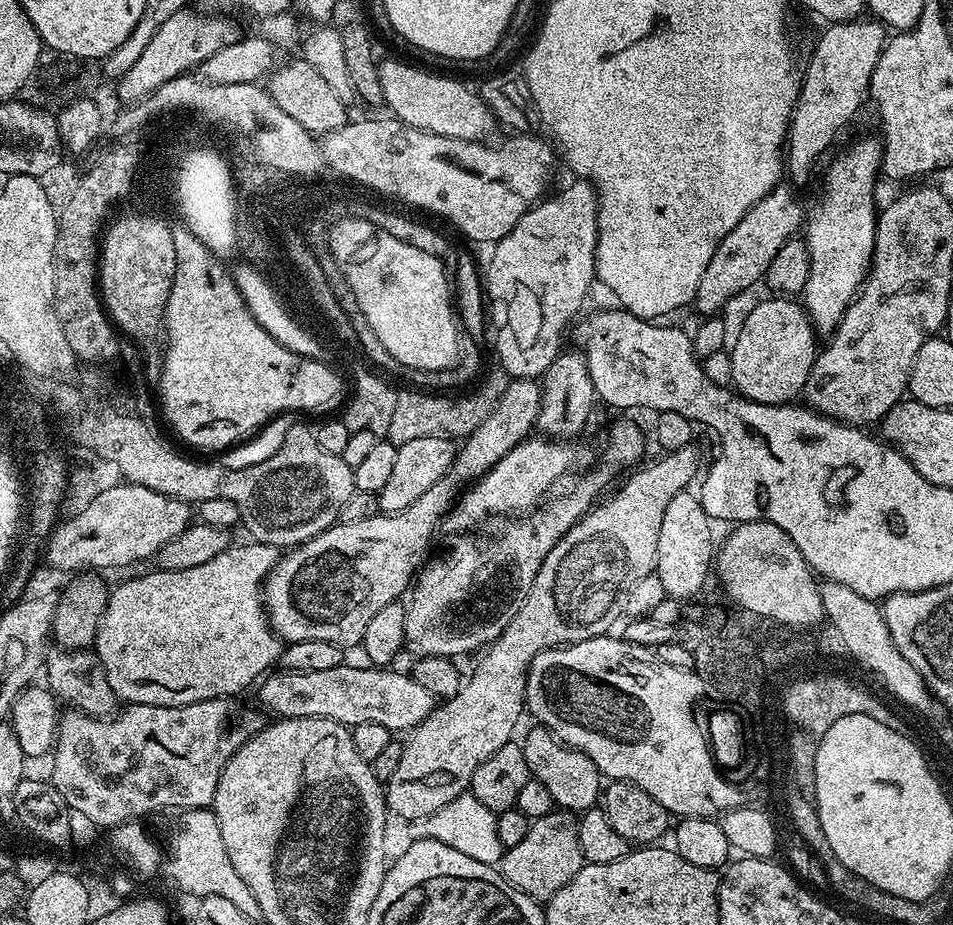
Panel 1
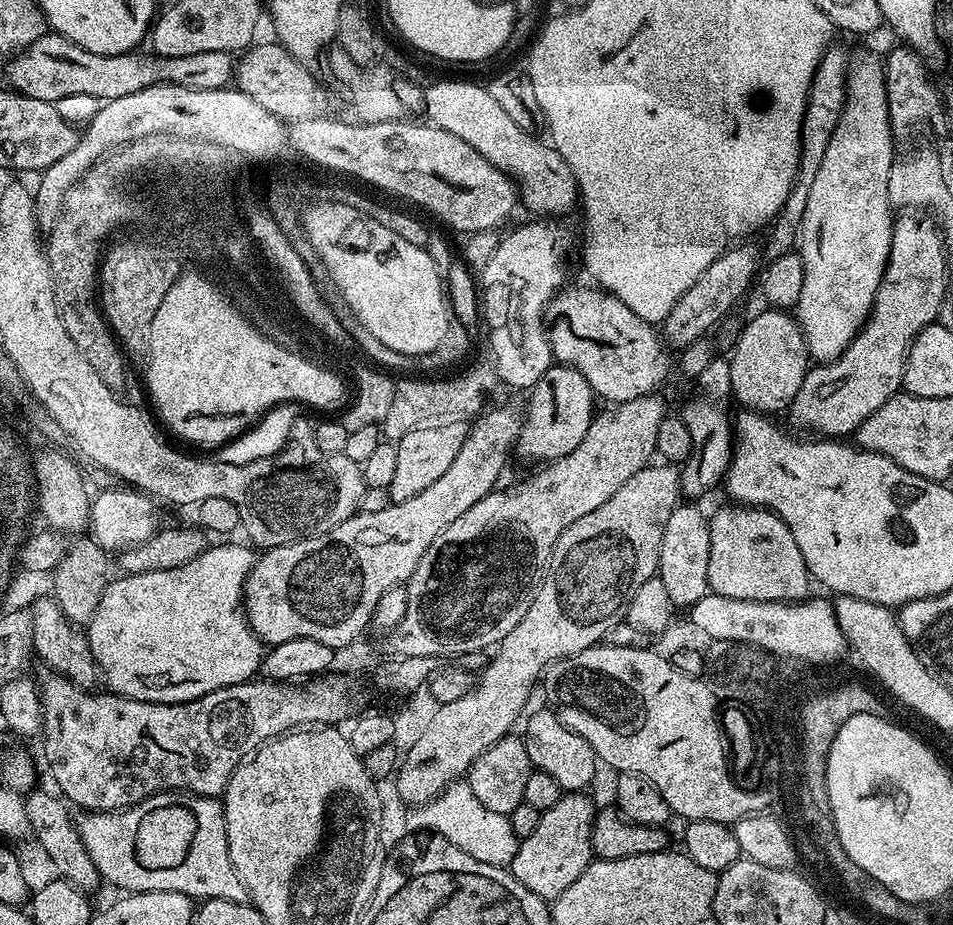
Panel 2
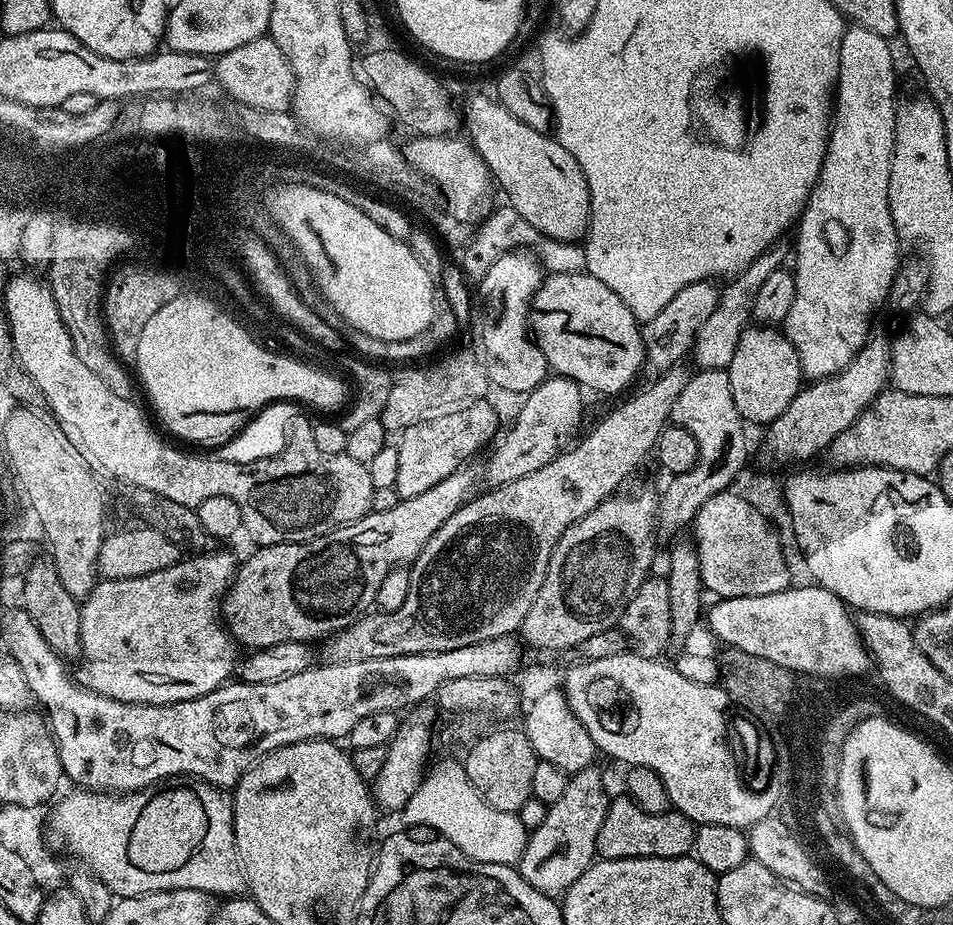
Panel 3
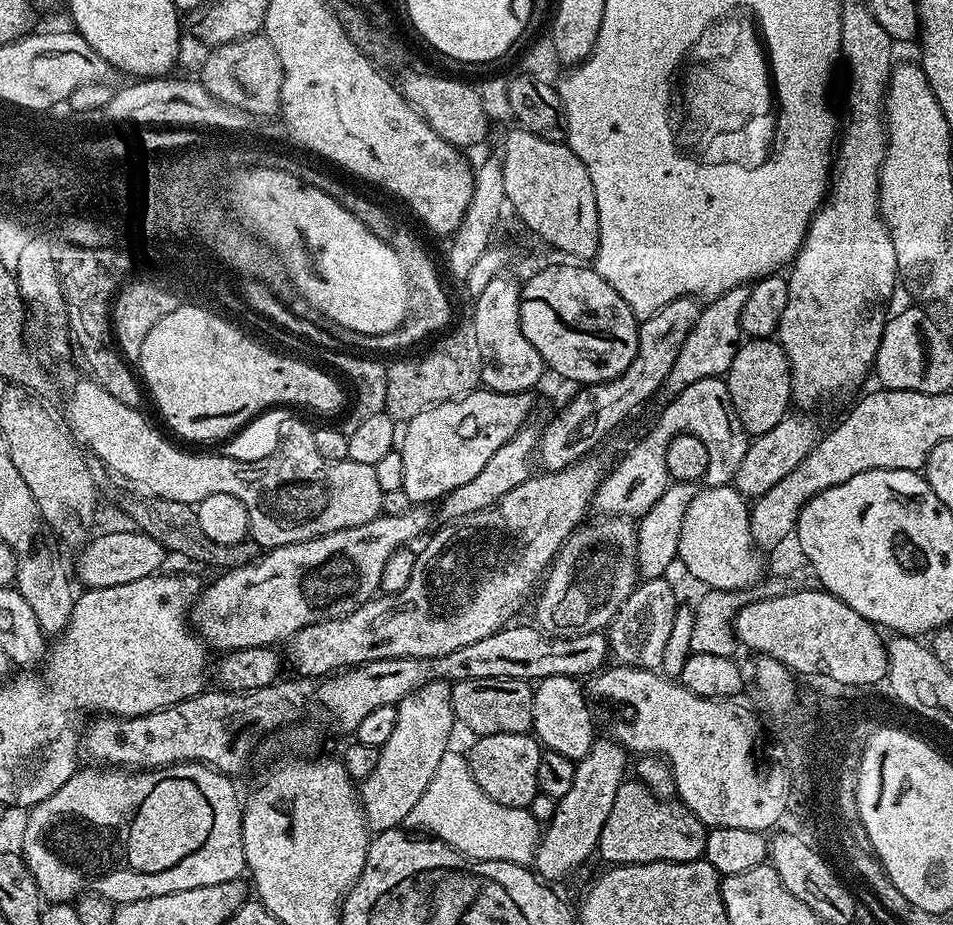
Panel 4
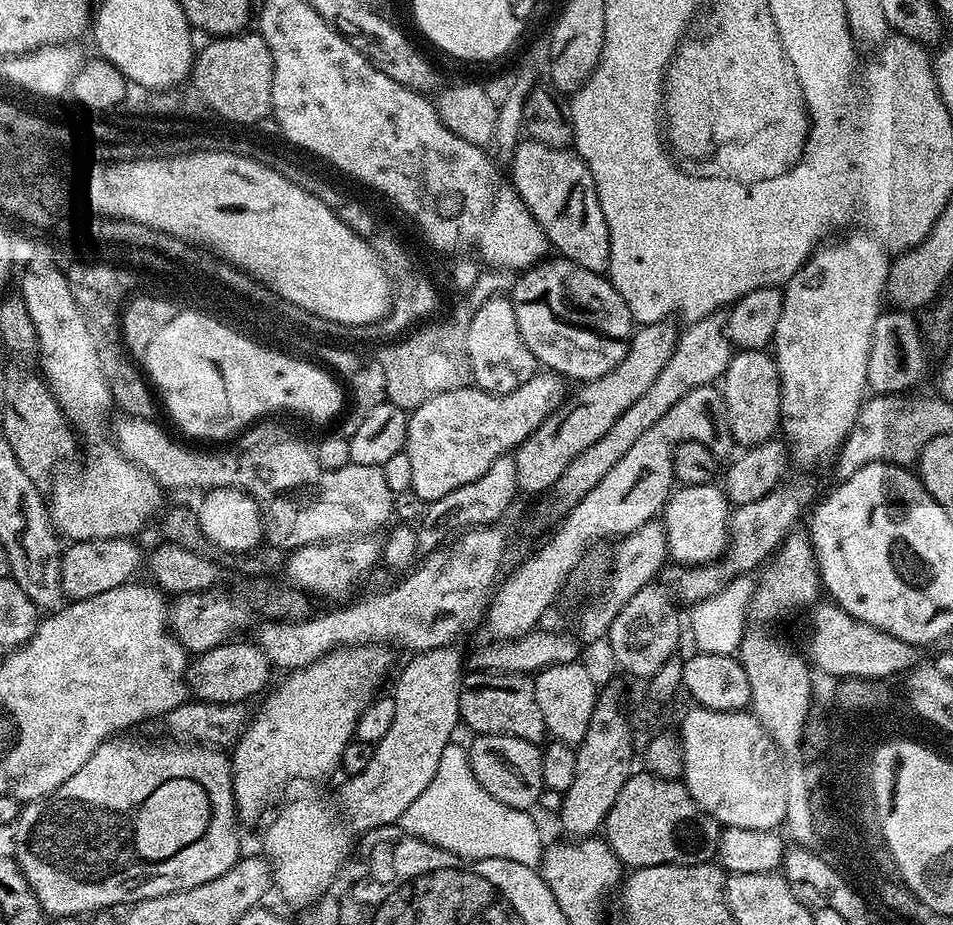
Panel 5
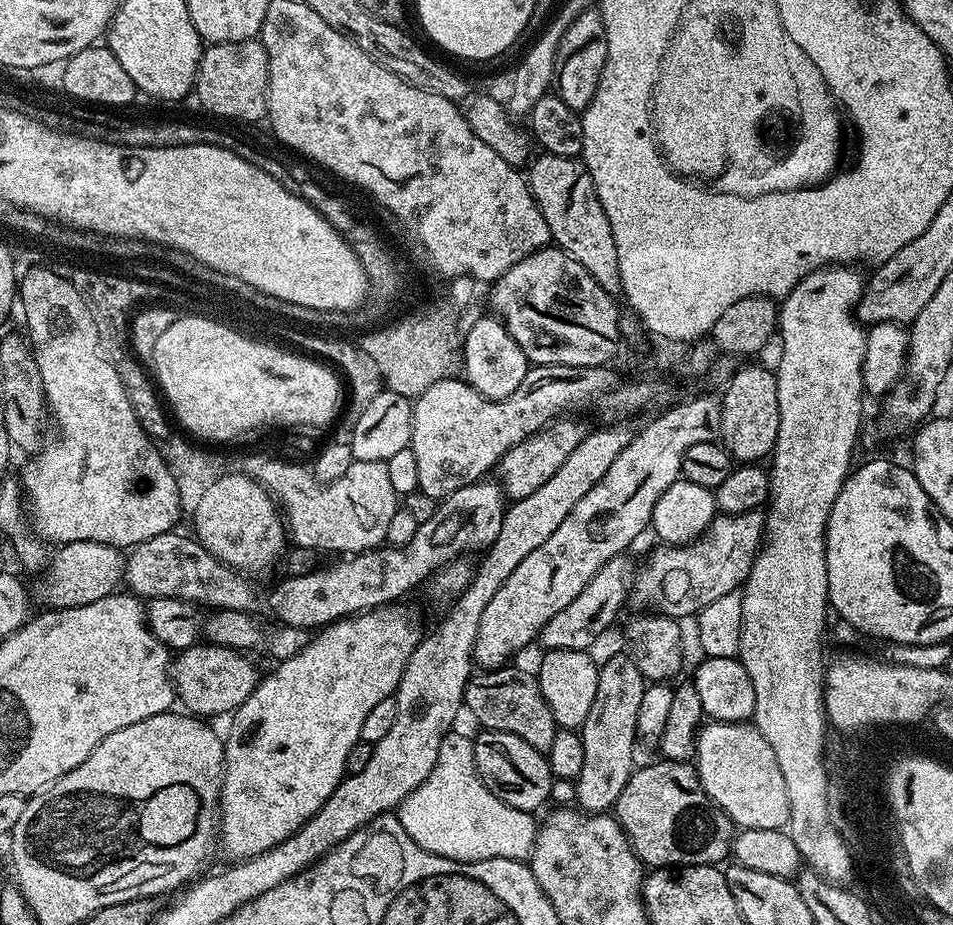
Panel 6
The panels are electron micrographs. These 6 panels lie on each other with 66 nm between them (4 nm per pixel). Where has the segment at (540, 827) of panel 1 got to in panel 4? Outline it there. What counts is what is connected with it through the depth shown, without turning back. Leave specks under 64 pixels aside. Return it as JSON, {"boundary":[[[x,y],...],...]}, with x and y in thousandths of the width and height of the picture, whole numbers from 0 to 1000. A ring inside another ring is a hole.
{"boundary":[[[625,798],[622,805],[619,806],[618,814],[614,818],[604,823],[602,832],[602,850],[594,858],[594,863],[583,866],[583,874],[580,876],[580,884],[570,896],[567,911],[562,914],[562,929],[560,931],[560,942],[568,951],[572,954],[583,954],[591,947],[596,947],[617,924],[626,920],[632,893],[644,871],[644,858],[648,858],[648,850],[654,848],[657,842],[657,836],[660,834],[661,821],[660,814],[652,804],[646,803],[641,798]]]}

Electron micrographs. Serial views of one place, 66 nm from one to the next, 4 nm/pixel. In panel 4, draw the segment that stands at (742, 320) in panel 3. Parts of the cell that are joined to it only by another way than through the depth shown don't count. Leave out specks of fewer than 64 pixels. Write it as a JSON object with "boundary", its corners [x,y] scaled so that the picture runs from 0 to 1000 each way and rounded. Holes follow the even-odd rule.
{"boundary":[[[780,307],[773,311],[762,314],[762,318],[748,320],[736,332],[732,348],[720,361],[720,371],[711,382],[707,398],[697,413],[696,423],[708,426],[720,422],[724,413],[737,413],[737,409],[759,408],[770,391],[770,383],[774,383],[779,371],[776,345],[779,331],[783,331],[783,322],[787,315],[786,308]]]}

